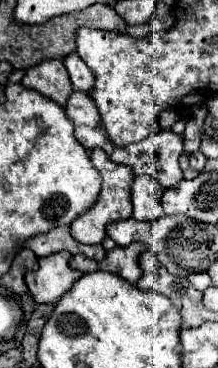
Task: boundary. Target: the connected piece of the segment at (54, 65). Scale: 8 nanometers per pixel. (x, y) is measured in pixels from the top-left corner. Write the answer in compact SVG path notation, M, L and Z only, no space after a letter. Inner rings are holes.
M48 59L48 61L42 61L42 63L26 69L22 85L46 95L48 99L56 101L62 107L66 105L66 101L72 93L72 83L70 83L68 71L60 59Z

